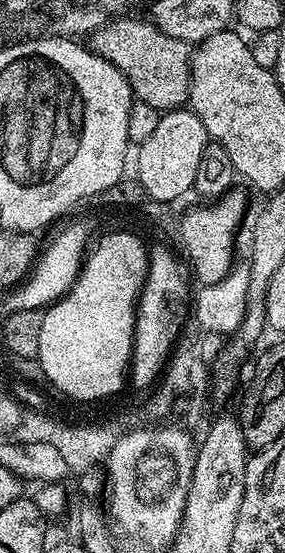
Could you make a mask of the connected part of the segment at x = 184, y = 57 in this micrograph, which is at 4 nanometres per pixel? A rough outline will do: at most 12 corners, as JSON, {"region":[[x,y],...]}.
{"region":[[108,19],[89,47],[138,103],[181,108],[192,45],[143,20]]}

